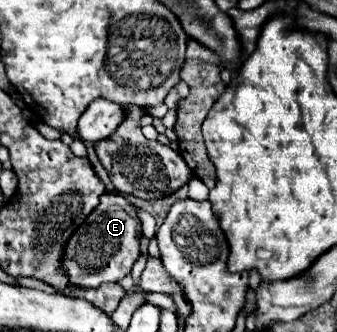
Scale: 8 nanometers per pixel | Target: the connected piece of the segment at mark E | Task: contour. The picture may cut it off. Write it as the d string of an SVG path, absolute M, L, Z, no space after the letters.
M105 192L99 200L99 206L85 218L85 222L75 230L75 234L65 244L61 266L67 274L69 284L77 284L77 286L69 286L65 294L85 298L91 304L99 306L103 312L113 314L125 290L119 284L105 284L105 282L121 282L131 272L131 266L141 256L139 250L141 234L143 234L141 220L137 216L135 206L123 194Z

